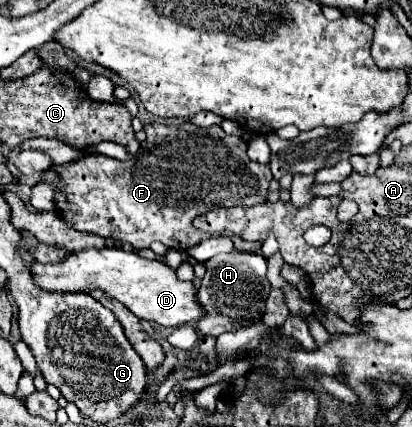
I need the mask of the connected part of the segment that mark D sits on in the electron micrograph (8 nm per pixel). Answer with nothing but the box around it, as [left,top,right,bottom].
[30,247,204,327]

